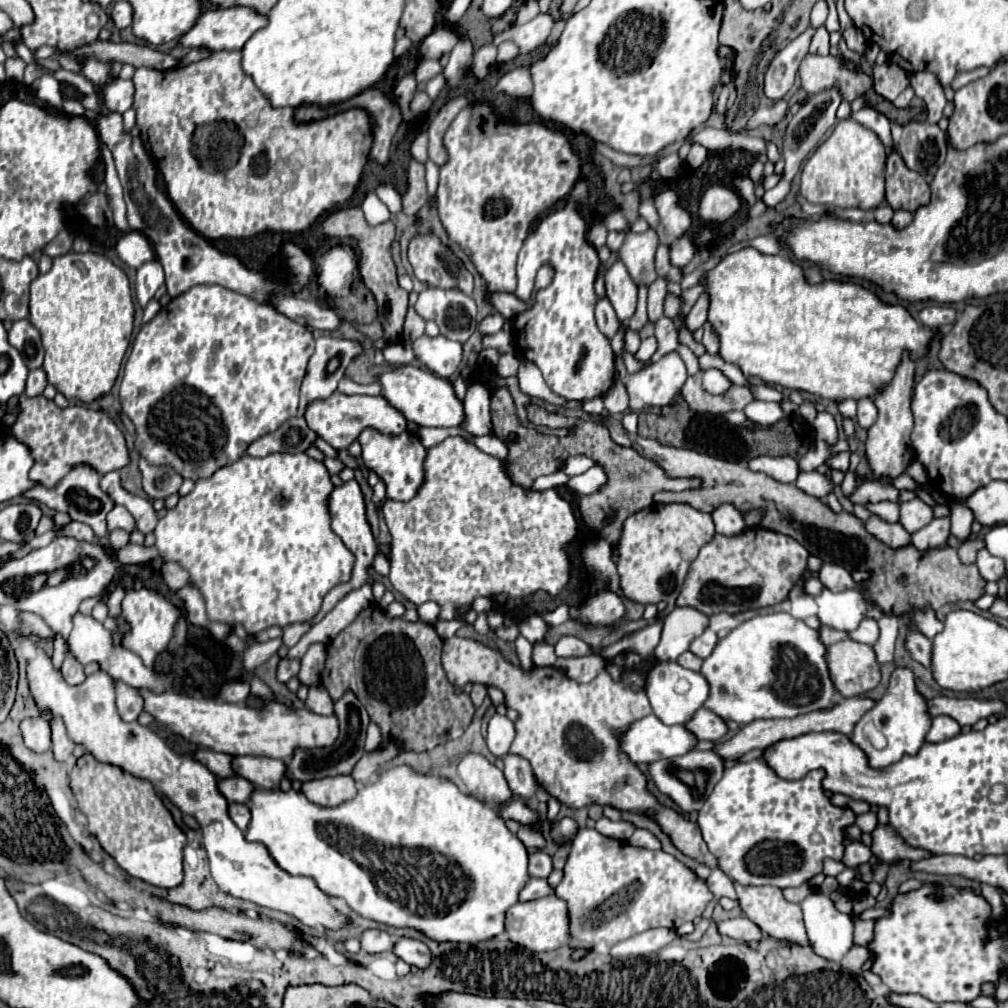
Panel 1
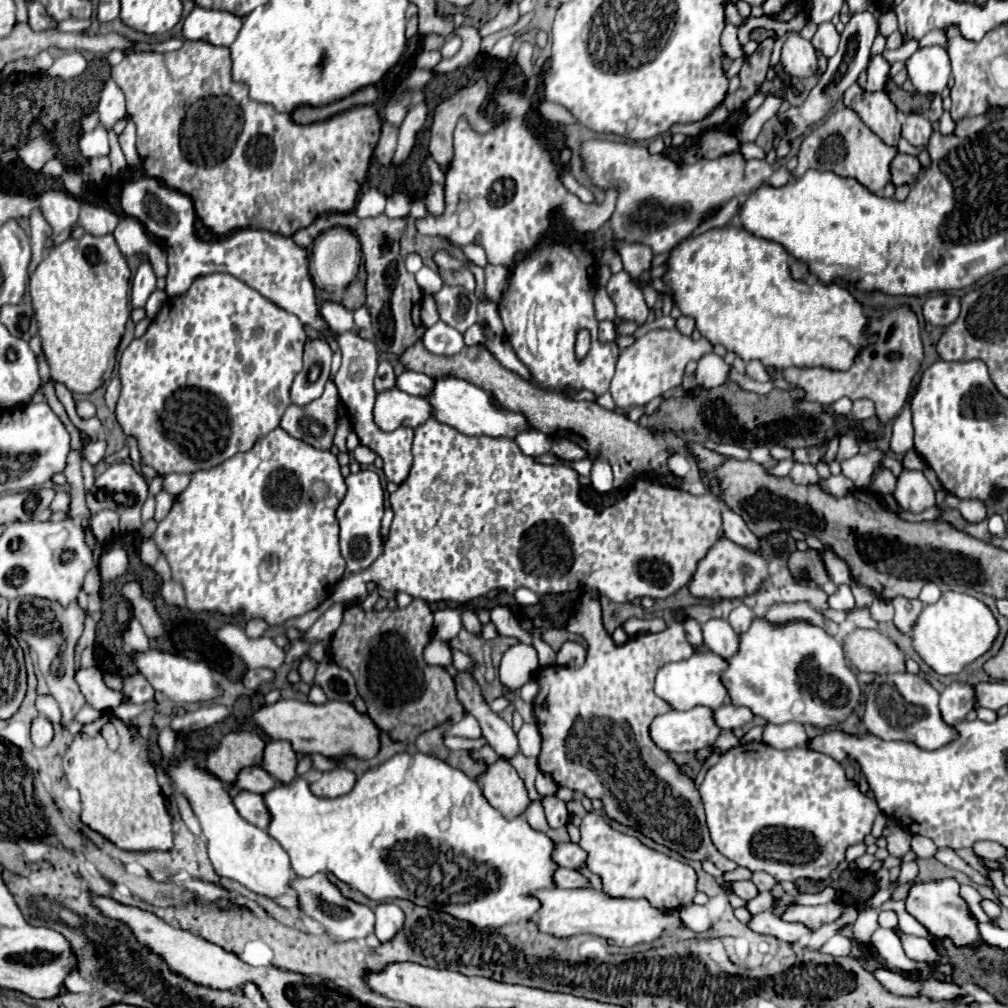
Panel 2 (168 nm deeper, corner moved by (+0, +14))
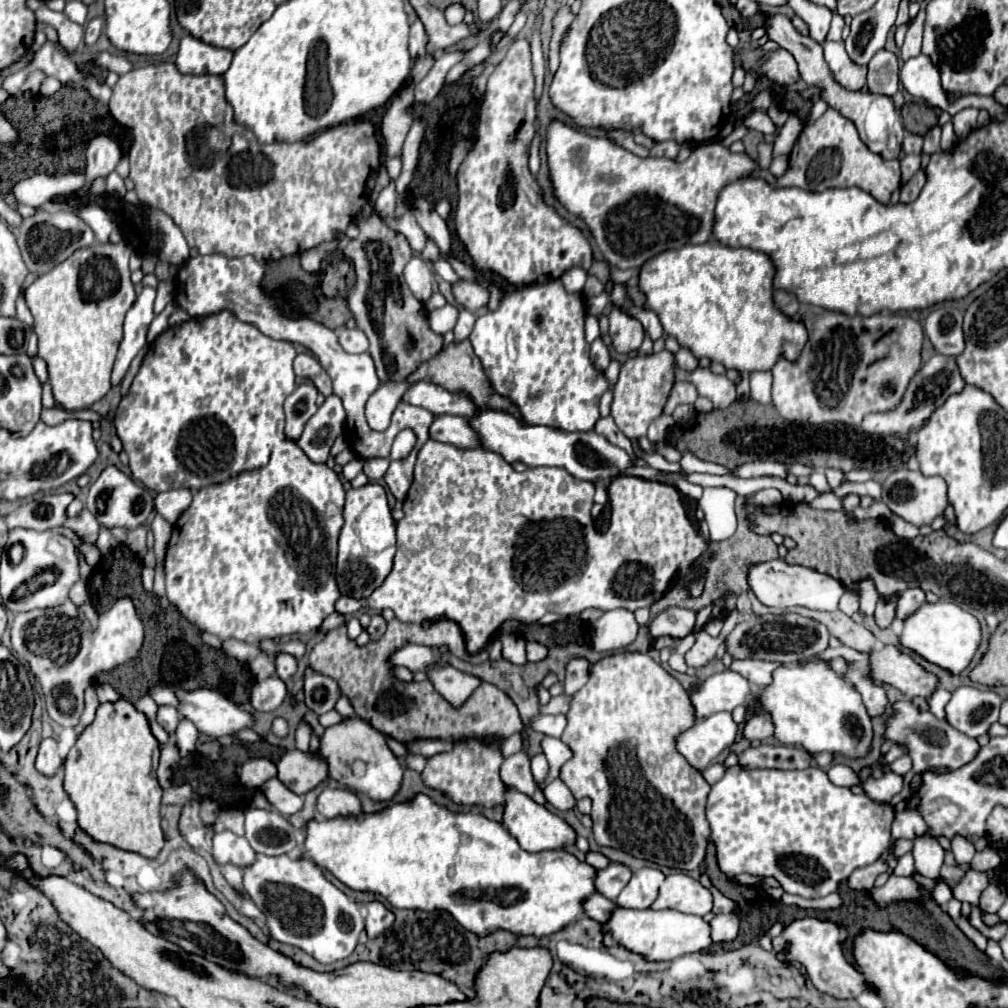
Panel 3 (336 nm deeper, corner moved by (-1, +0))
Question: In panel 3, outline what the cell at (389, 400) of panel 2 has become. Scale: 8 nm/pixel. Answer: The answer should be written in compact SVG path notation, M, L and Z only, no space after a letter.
M437 416L429 428L429 434L431 438L453 444L461 450L483 448L481 436L473 430L473 426L463 416Z

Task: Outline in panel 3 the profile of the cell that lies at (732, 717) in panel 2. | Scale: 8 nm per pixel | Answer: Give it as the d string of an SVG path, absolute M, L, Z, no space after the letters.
M761 714L761 716L755 716L747 722L745 726L745 738L749 740L765 740L765 738L771 738L773 736L773 720L769 714Z

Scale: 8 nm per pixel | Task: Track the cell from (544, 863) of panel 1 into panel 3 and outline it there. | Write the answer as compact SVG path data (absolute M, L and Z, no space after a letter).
M611 862L609 868L599 870L597 878L595 878L595 886L599 886L599 892L614 902L619 896L619 892L627 886L627 882L631 880L633 870L629 866L623 866L619 862Z

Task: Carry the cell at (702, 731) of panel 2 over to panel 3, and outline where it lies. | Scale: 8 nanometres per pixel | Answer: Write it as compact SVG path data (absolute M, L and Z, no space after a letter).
M719 712L705 720L697 720L695 726L683 732L677 740L677 750L689 760L689 764L703 772L727 746L735 742L737 724L731 712Z

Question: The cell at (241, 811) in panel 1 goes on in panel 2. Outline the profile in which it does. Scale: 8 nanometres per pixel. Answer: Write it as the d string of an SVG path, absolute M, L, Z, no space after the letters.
M238 792L234 798L234 806L240 812L244 820L250 824L266 830L266 824L270 822L270 814L266 812L266 806L262 804L262 796L254 792Z

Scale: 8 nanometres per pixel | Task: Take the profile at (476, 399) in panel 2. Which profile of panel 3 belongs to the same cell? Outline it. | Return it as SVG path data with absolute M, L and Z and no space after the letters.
M479 410L475 418L469 418L471 426L483 434L483 442L487 442L485 450L501 454L507 462L523 462L529 468L537 466L555 466L567 470L575 480L601 484L605 480L613 480L621 476L627 468L633 466L629 454L611 444L607 438L595 432L563 432L547 426L523 426L513 414L503 410Z

